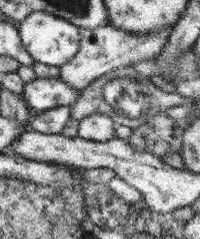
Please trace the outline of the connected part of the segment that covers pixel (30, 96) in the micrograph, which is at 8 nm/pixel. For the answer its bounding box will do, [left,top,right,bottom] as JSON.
[21,78,81,113]

